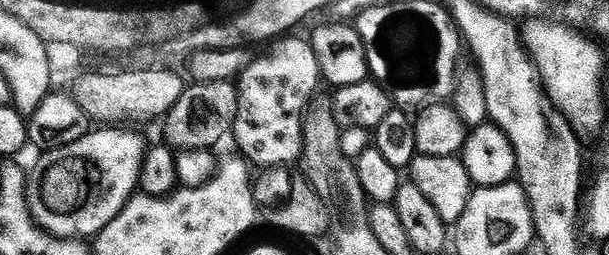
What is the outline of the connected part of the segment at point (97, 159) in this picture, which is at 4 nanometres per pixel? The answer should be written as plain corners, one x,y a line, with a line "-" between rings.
104,127
90,131
86,136
65,148
53,149
41,154
36,171
50,170
55,161
71,158
72,155
82,155
90,159
92,171
96,171
96,179
102,183
102,189
96,189
90,199
90,237
97,236
119,215
128,202
132,200
139,188
141,169
148,150
142,136
126,131
120,127

